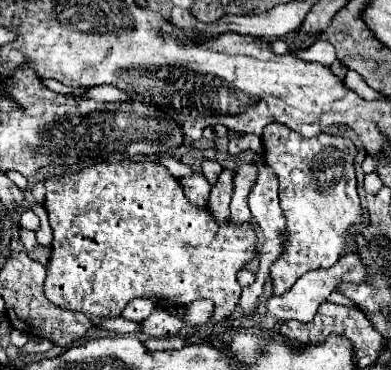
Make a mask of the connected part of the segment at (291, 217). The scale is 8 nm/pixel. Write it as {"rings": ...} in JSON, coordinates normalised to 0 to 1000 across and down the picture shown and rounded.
{"rings":[[[706,330],[675,346],[670,384],[675,384],[675,432],[711,470],[716,557],[737,595],[737,665],[726,686],[691,719],[691,751],[701,762],[701,800],[721,800],[788,730],[818,730],[818,724],[854,719],[880,686],[890,622],[931,595],[921,535],[910,519],[910,470],[905,470],[910,400],[864,405],[859,395],[824,395],[813,373],[777,373],[762,357],[747,357],[737,341],[706,335]]]}

